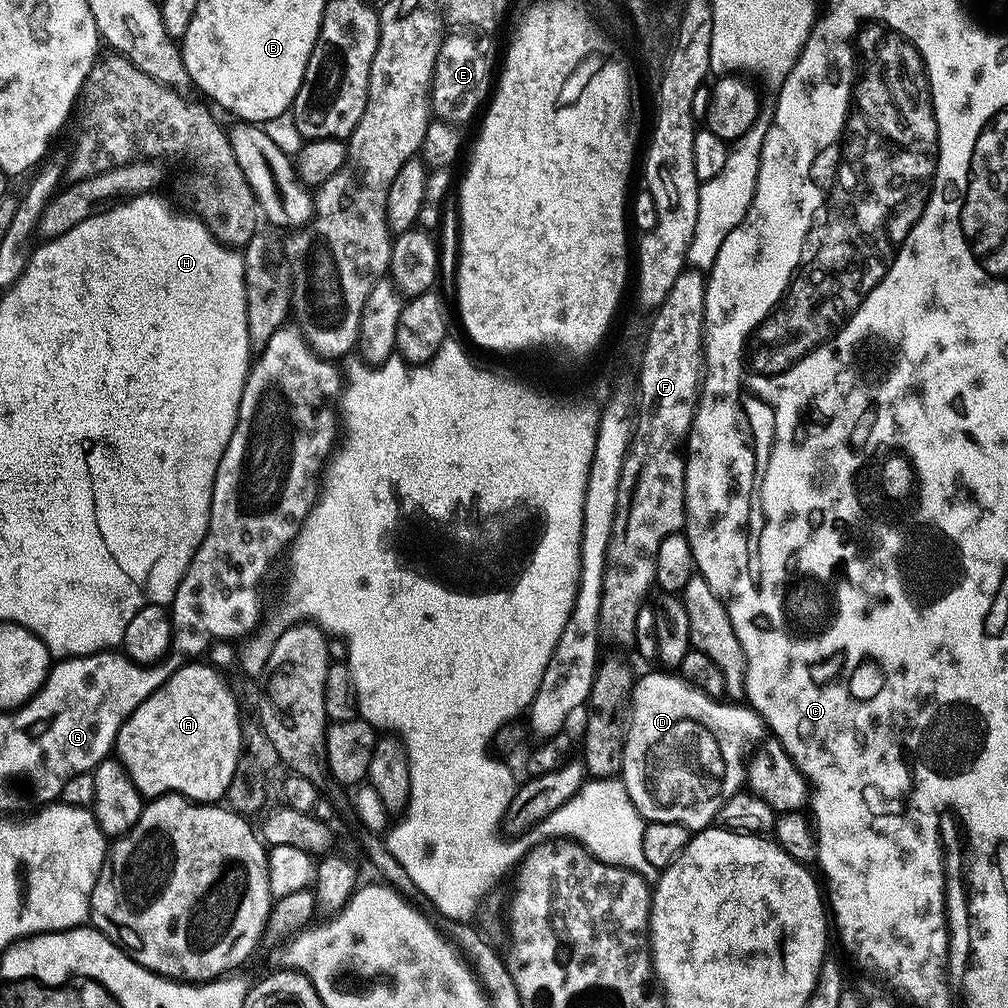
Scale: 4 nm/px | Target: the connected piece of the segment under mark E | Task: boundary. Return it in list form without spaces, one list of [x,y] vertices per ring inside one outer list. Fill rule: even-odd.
[[[445,35],[442,46],[438,50],[438,62],[432,75],[431,111],[439,119],[457,126],[464,126],[464,123],[476,111],[478,111],[477,113],[481,111],[482,105],[489,95],[488,67],[491,64],[491,58],[484,53],[483,46],[474,37]]]

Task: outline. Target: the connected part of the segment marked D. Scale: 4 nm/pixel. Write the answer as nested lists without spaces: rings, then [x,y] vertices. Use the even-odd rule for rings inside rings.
[[[659,671],[641,680],[639,677],[633,683],[630,719],[626,724],[624,738],[622,779],[626,794],[630,794],[630,802],[634,802],[645,821],[674,822],[690,830],[699,830],[709,827],[728,797],[741,791],[746,780],[746,765],[750,760],[748,751],[752,747],[755,749],[765,739],[766,725],[751,706],[740,702],[712,700],[679,675]]]

